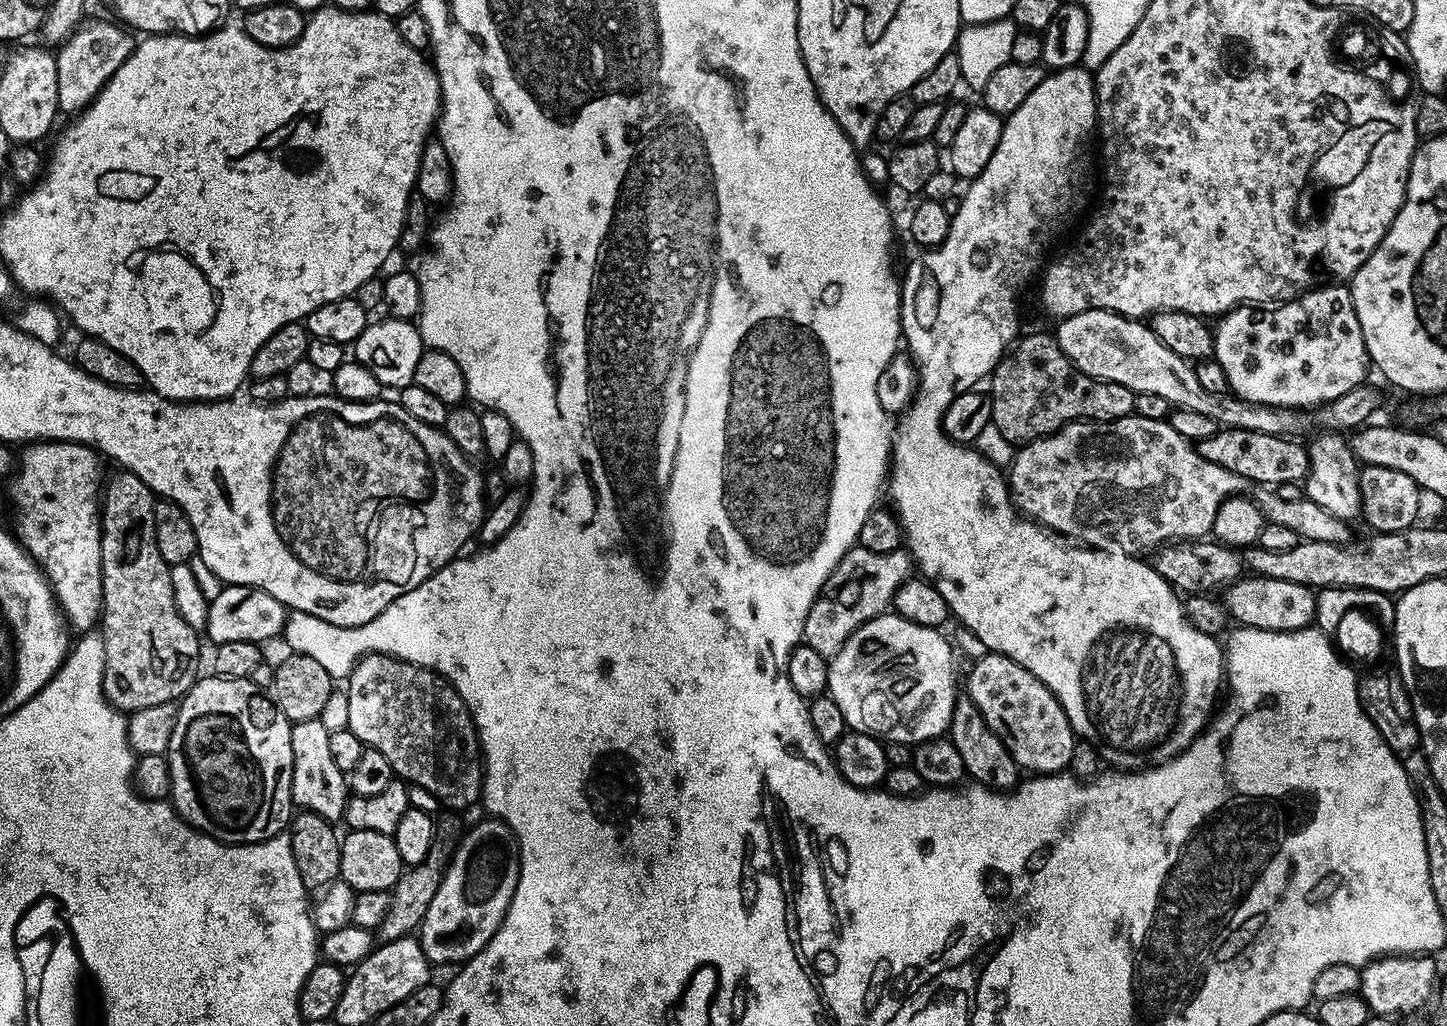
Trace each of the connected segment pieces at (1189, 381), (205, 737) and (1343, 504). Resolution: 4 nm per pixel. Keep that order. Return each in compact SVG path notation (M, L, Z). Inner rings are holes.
M1091 308L1073 316L1063 317L1057 324L1060 325L1054 329L1054 335L1058 346L1066 354L1066 358L1070 358L1073 366L1086 374L1090 374L1095 380L1121 384L1132 392L1145 396L1158 394L1169 400L1176 408L1198 410L1198 414L1206 414L1209 418L1214 418L1214 422L1220 428L1258 430L1262 434L1286 437L1296 434L1300 428L1301 413L1295 408L1268 408L1265 404L1251 404L1245 400L1236 399L1228 392L1210 394L1210 390L1206 390L1206 386L1202 386L1202 382L1198 382L1195 367L1178 354L1174 354L1174 350L1166 350L1166 346L1162 346L1162 342L1158 342L1158 338L1153 334L1151 327L1139 319L1123 316L1105 308Z
M209 674L208 677L197 679L189 692L184 693L176 710L174 722L174 734L170 734L170 746L166 753L170 766L170 790L172 791L170 803L177 814L191 828L197 828L205 832L207 836L213 836L223 844L257 844L268 840L271 836L279 836L289 827L294 816L292 802L292 751L290 750L290 734L292 733L293 721L288 720L277 710L275 704L262 691L259 686L253 684L251 679L231 680L225 676Z
M1329 430L1321 431L1320 436L1307 445L1308 475L1302 481L1303 495L1318 506L1330 510L1338 518L1349 522L1361 519L1362 505L1360 502L1360 470L1352 445L1341 433Z

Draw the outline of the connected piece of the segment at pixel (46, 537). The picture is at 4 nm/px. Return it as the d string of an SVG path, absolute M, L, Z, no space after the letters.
M68 440L32 442L23 449L20 465L15 465L8 484L8 496L17 508L14 535L21 548L36 561L44 573L44 579L52 587L56 607L60 609L67 627L83 634L97 627L102 616L102 542L100 541L100 510L104 468L96 449L86 444L72 444Z

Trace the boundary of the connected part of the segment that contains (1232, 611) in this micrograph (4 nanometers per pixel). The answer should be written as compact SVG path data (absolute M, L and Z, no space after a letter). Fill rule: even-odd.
M1247 575L1223 589L1222 603L1237 625L1258 630L1293 632L1309 627L1316 618L1316 592L1306 584L1282 582L1282 578Z

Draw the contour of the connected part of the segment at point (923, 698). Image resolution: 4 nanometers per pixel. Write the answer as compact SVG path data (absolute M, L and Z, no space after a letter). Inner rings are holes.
M889 610L866 622L854 630L850 638L846 638L842 650L831 657L827 695L838 702L842 718L846 718L851 731L875 736L881 742L915 746L943 737L951 729L954 706L958 699L956 668L952 665L953 645L949 637L947 640L942 633L940 628L919 625Z

